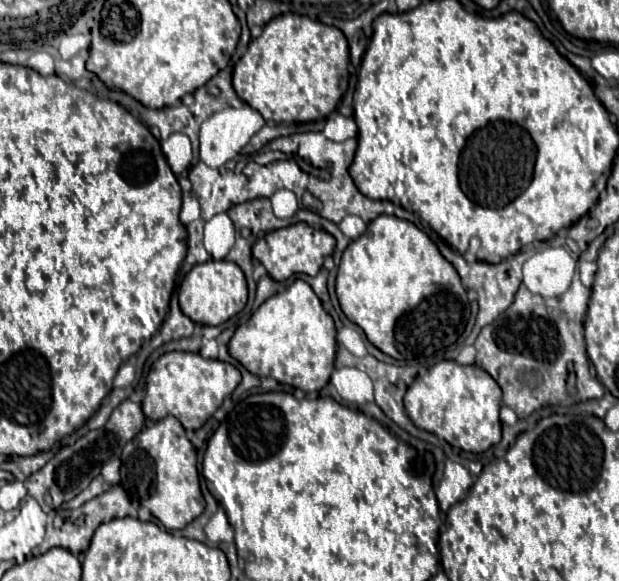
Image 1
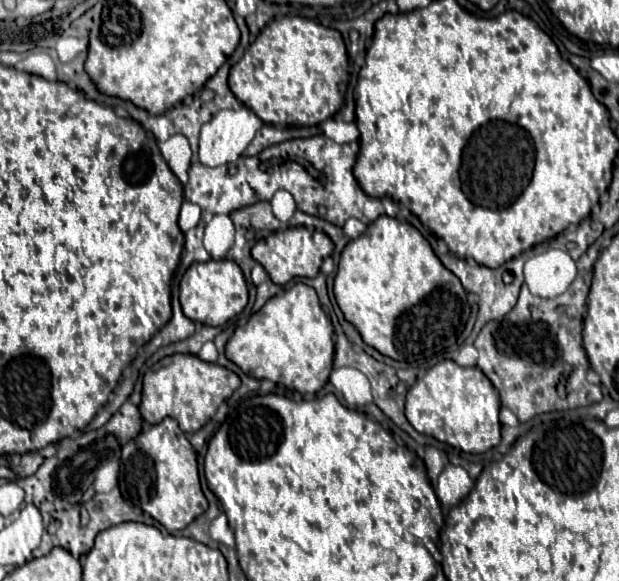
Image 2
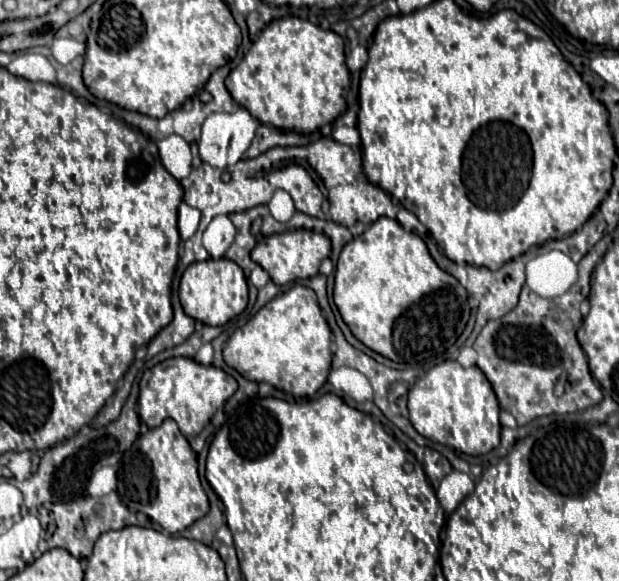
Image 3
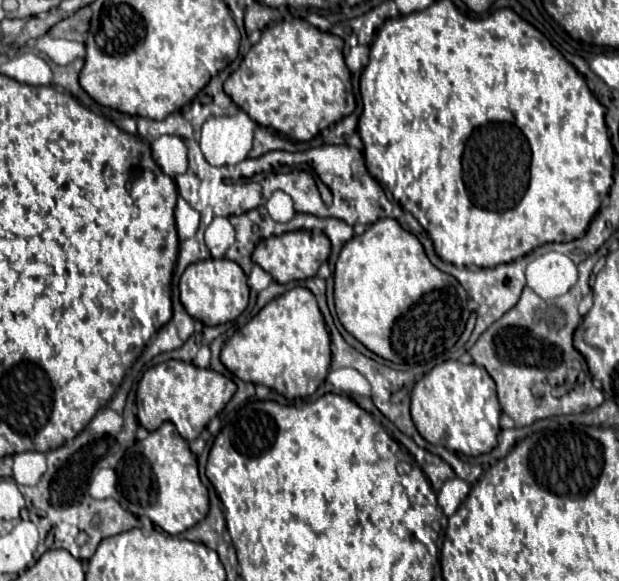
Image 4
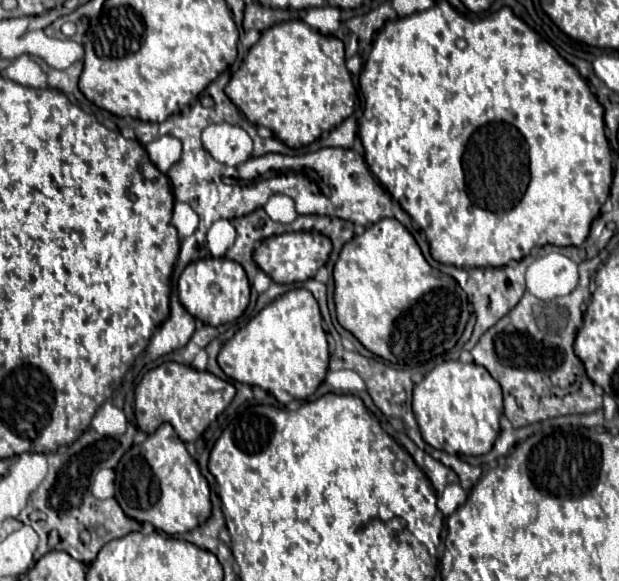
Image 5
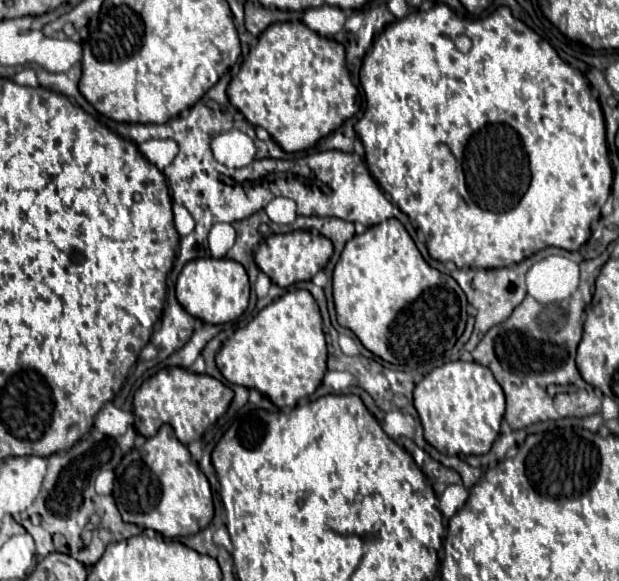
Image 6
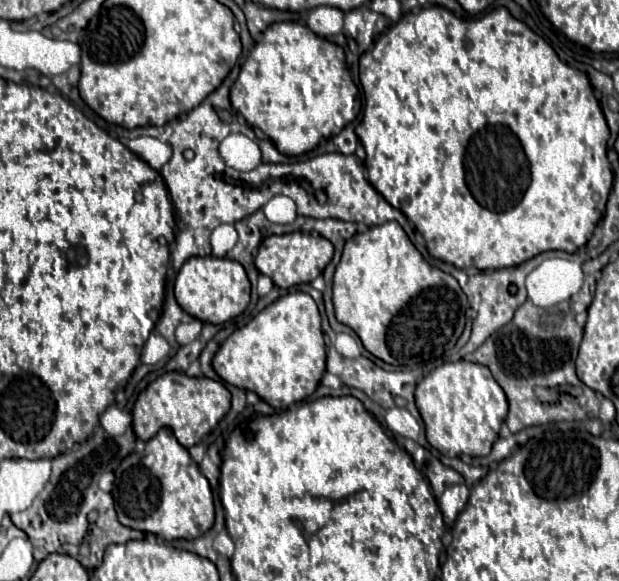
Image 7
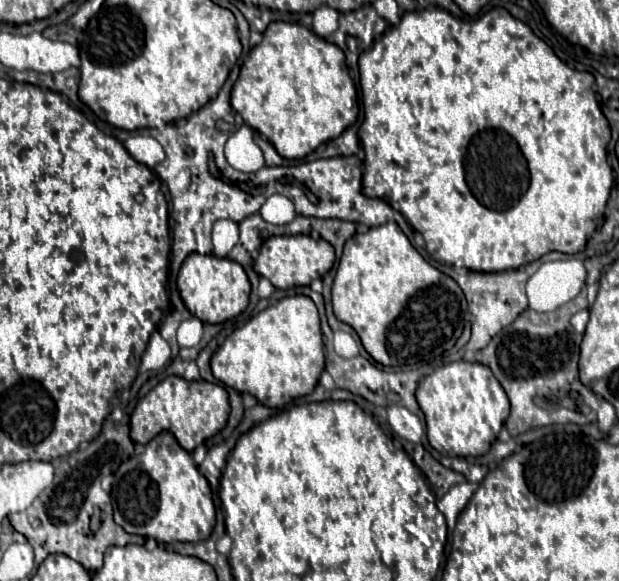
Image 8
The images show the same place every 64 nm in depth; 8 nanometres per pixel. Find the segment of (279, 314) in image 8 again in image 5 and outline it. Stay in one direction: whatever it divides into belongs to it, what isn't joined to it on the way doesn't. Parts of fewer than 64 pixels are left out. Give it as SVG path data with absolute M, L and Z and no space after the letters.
M304 288L282 294L224 344L218 364L226 376L268 390L282 404L308 398L328 372L328 340L318 302Z

